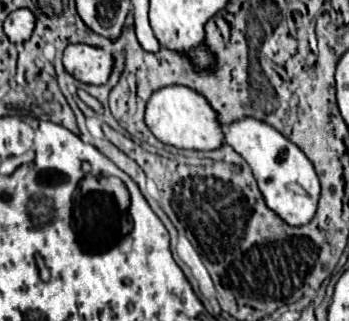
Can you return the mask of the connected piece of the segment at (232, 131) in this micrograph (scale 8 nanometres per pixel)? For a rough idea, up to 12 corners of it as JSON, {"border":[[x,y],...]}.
{"border":[[255,117],[223,141],[249,163],[269,209],[311,221],[319,179],[311,161]]}

